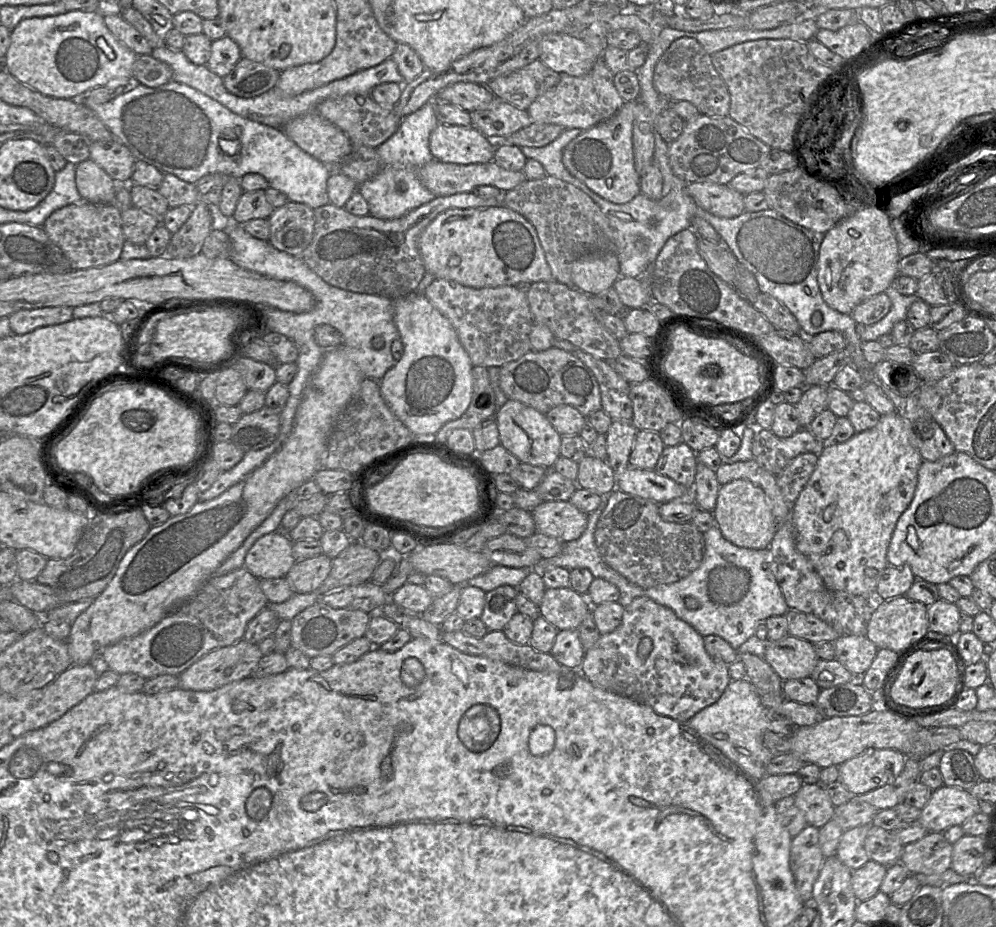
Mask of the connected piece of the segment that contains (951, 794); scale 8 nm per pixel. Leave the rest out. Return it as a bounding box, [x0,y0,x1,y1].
[918,785,979,832]

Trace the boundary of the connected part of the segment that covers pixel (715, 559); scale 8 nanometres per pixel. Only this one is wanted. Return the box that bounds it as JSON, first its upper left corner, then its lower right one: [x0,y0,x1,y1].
[608,526,789,651]

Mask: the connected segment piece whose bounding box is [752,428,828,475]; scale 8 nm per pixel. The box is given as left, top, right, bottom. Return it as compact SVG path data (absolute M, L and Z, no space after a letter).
M755 428L752 454L759 465L771 474L778 475L800 454L810 452L819 456L826 443L807 428L801 428L786 438L776 436L770 429Z

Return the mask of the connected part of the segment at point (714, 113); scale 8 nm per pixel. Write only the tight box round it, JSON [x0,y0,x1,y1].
[653,37,729,117]

